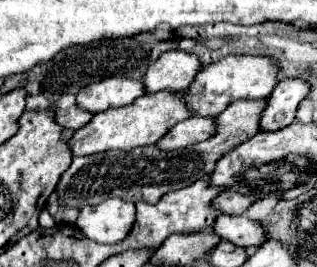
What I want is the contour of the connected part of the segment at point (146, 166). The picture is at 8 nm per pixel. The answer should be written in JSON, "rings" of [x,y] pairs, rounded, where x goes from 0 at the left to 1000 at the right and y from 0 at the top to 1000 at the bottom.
{"rings":[[[845,367],[826,375],[744,375],[732,382],[688,442],[681,479],[688,494],[625,539],[517,569],[492,539],[479,547],[435,547],[429,562],[391,569],[391,562],[334,562],[322,577],[297,584],[233,584],[221,629],[196,652],[177,719],[189,734],[189,757],[208,772],[259,779],[271,764],[315,764],[341,742],[385,742],[404,757],[492,757],[524,719],[562,712],[580,697],[599,697],[644,652],[662,652],[681,622],[681,607],[738,562],[751,539],[795,517],[820,479],[820,427],[833,419],[833,397],[845,390]]]}

